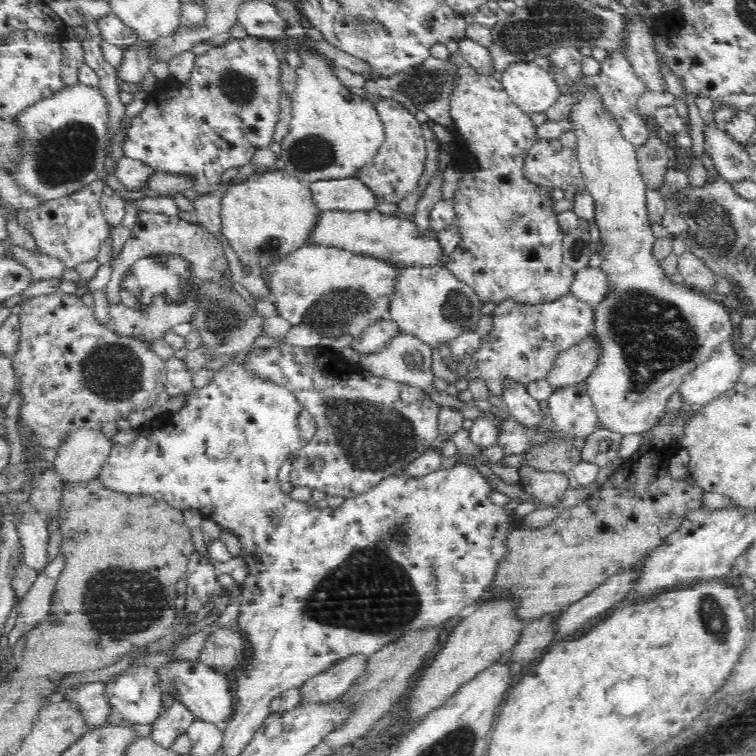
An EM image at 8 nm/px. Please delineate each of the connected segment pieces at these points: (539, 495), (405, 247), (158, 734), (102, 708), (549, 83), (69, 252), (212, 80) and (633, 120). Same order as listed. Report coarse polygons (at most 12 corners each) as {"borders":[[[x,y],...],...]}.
{"borders":[[[528,464],[518,471],[522,490],[538,509],[555,507],[568,488],[560,472]],[[322,210],[311,240],[400,267],[448,260],[412,217]],[[175,698],[152,724],[164,748],[182,736],[196,715]],[[102,681],[64,695],[77,699],[90,725],[106,724],[113,710]],[[534,61],[511,64],[500,81],[525,113],[545,112],[562,95]],[[96,181],[17,213],[38,253],[94,260],[112,227]],[[244,35],[164,80],[122,156],[216,189],[273,142],[282,61]],[[610,50],[597,85],[635,148],[652,132],[636,113],[650,89],[624,52]]]}

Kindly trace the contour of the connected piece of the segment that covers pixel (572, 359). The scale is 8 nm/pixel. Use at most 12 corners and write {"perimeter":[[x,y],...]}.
{"perimeter":[[587,337],[557,356],[552,388],[587,380],[600,366],[603,343]]}

